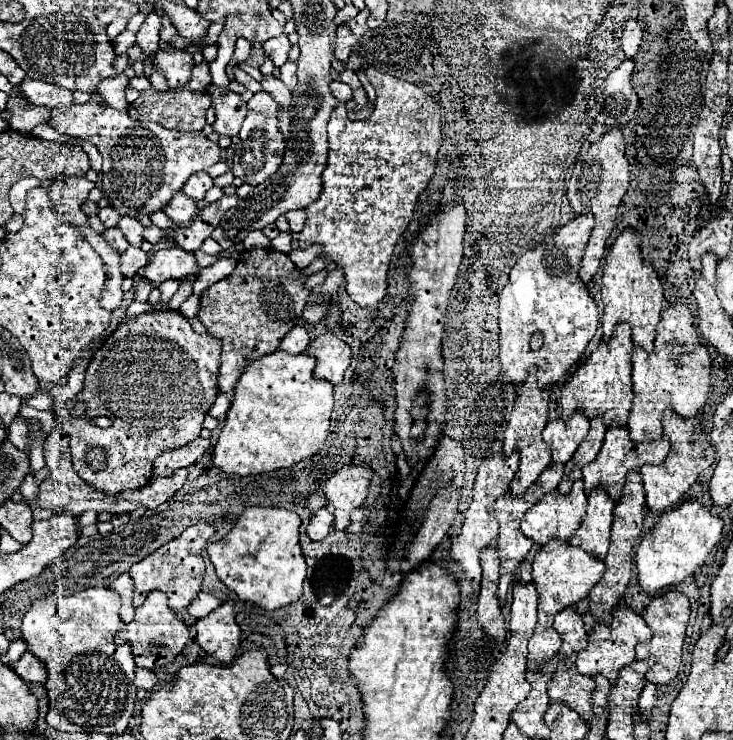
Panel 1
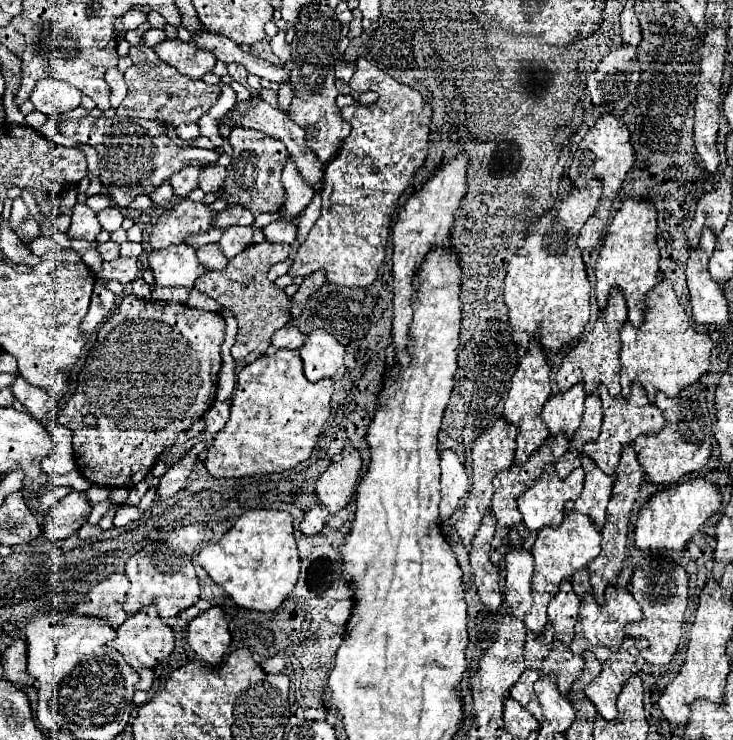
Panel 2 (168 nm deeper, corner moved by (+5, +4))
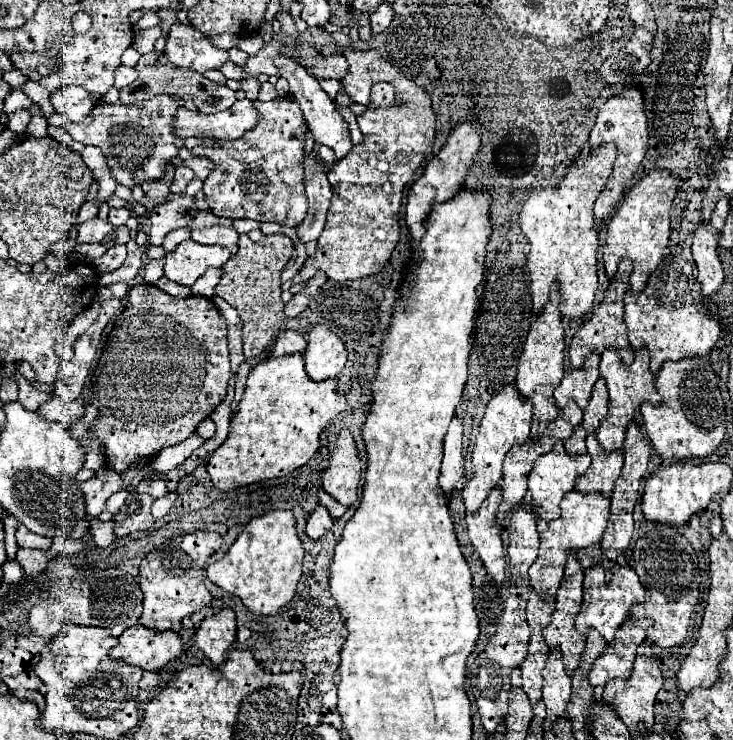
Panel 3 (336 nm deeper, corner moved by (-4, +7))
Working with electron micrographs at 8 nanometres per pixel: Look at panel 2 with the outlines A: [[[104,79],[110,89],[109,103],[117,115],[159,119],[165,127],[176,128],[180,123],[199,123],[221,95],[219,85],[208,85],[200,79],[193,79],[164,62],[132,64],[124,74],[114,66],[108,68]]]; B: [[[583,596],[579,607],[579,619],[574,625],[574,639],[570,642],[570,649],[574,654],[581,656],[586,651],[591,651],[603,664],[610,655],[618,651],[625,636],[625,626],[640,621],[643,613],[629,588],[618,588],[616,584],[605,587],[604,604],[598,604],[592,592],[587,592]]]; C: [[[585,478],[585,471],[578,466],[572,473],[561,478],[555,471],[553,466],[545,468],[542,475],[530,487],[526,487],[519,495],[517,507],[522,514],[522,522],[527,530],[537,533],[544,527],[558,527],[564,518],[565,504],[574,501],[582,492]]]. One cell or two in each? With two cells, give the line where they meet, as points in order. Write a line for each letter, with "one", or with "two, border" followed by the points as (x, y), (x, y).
A: two, border (123, 74), (122, 78), (127, 92), (115, 109)
B: one
C: one

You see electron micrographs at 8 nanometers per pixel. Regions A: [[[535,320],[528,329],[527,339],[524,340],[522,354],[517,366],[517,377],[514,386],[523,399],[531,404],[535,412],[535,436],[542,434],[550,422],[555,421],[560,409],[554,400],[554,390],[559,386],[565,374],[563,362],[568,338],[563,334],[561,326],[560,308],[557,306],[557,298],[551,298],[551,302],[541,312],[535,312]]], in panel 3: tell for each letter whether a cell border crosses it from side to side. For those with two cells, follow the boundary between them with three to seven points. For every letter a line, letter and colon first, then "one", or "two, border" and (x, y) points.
A: one

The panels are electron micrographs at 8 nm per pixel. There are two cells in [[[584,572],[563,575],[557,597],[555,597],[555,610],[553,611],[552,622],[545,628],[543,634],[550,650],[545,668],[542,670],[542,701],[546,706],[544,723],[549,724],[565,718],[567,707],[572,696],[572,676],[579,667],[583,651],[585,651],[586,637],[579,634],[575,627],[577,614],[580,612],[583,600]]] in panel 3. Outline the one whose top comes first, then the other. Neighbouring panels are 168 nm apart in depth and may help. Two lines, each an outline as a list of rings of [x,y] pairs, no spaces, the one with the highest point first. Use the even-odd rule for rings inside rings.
[[[584,572],[563,575],[557,597],[552,622],[543,634],[550,651],[559,649],[563,655],[563,665],[568,676],[572,677],[579,667],[586,637],[579,634],[575,627],[577,614],[583,600]]]
[[[559,649],[549,652],[542,676],[542,701],[546,706],[544,723],[549,724],[567,716],[572,696],[572,677],[566,674]]]

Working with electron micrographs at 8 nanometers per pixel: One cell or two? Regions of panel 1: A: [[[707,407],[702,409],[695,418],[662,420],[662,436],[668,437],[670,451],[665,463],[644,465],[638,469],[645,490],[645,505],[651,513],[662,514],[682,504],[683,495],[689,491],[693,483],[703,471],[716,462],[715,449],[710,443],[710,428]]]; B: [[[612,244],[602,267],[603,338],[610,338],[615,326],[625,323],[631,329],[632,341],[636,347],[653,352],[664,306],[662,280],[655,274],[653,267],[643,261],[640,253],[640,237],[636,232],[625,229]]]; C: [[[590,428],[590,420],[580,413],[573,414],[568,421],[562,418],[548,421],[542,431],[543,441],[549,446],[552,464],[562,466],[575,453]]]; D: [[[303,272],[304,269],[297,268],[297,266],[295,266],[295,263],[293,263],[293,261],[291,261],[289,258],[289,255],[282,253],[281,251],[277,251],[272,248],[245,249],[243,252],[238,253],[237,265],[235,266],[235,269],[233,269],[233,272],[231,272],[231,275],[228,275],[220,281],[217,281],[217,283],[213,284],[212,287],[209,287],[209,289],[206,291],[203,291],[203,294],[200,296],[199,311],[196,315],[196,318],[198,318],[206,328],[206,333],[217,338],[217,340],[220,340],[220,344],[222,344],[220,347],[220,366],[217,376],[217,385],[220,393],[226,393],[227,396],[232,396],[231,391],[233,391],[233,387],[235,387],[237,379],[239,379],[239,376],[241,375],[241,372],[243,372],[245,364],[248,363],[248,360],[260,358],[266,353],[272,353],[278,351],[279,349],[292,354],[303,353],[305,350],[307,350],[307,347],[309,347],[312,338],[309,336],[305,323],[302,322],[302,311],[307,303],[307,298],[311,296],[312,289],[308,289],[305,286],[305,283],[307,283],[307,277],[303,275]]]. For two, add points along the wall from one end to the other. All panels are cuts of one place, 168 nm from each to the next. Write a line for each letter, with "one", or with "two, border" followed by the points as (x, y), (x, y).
A: one
B: one
C: one
D: two, border (302, 322), (296, 324), (280, 340), (279, 348)

